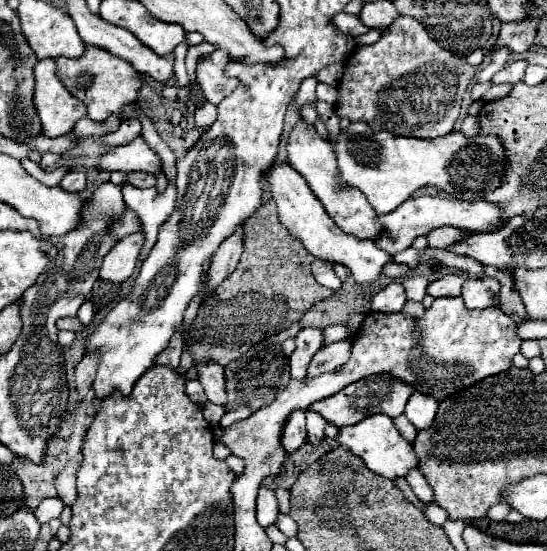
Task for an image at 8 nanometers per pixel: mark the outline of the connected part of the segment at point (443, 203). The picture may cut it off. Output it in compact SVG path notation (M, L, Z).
M421 196L421 198L411 198L403 206L399 206L395 212L389 212L387 216L379 218L387 228L391 228L391 236L387 240L379 240L379 248L383 248L389 254L397 254L413 244L417 236L425 236L435 228L441 226L453 226L459 230L469 230L469 232L481 232L491 226L501 226L501 208L489 202L463 202L451 196Z

